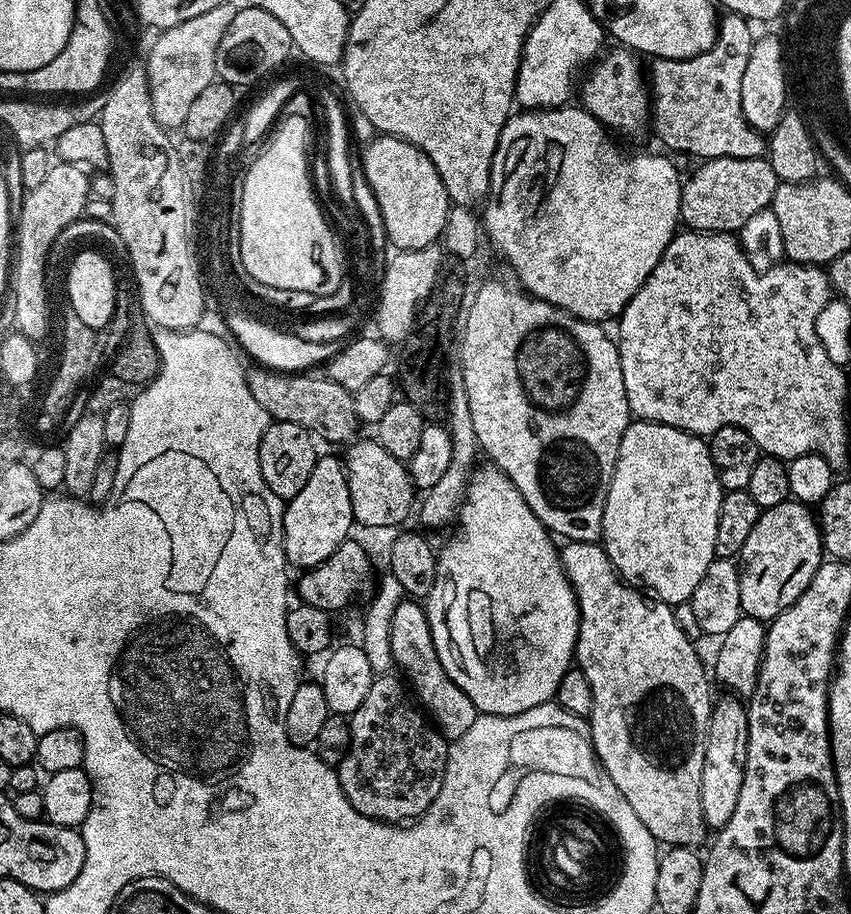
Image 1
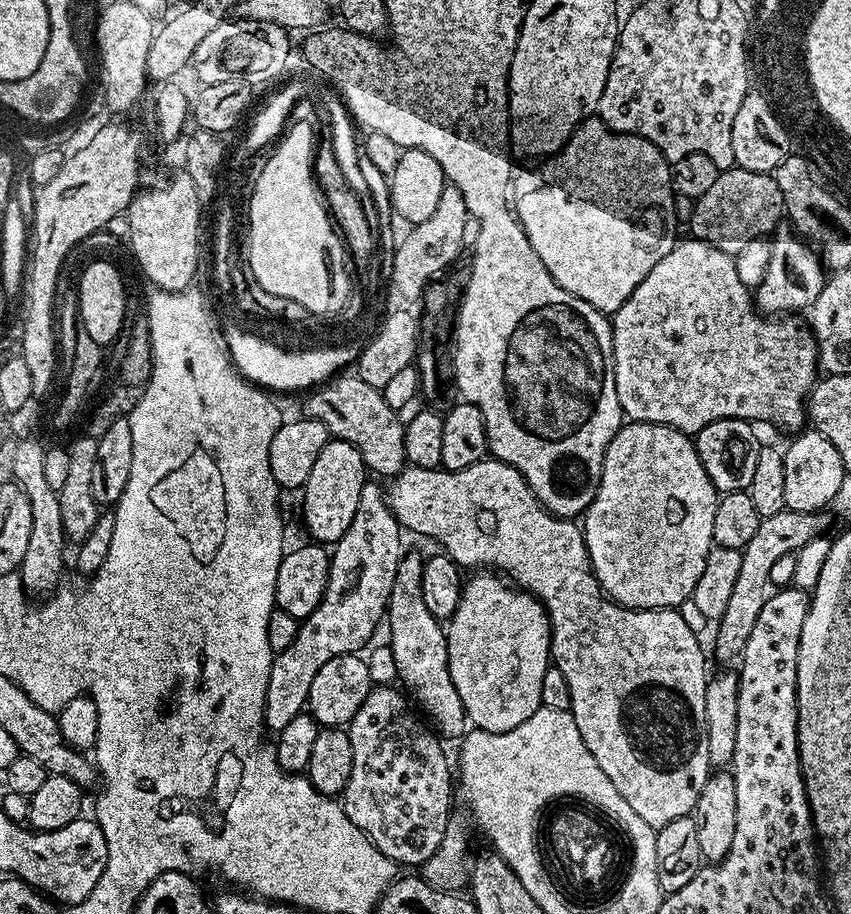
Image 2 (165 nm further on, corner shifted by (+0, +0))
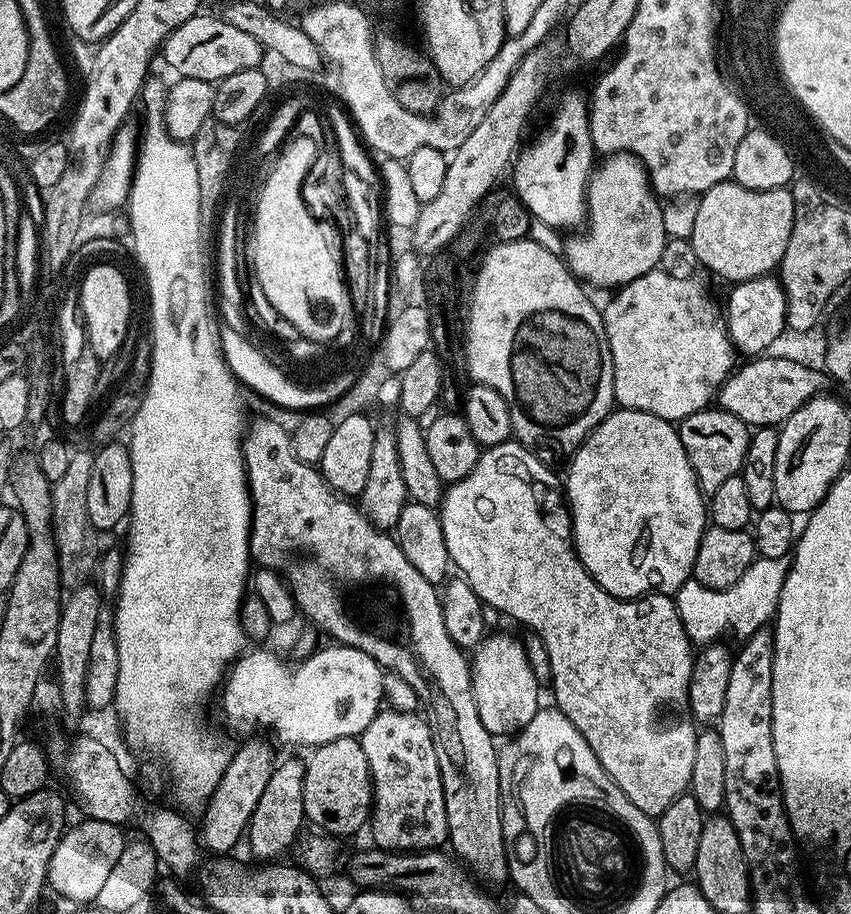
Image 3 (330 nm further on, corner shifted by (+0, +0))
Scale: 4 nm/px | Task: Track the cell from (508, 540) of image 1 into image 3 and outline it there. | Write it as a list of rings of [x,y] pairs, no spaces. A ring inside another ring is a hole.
[[[485,635],[484,641],[479,648],[475,649],[474,655],[471,657],[470,667],[472,669],[472,693],[474,702],[478,706],[478,718],[482,718],[482,726],[486,726],[486,730],[493,738],[511,737],[526,727],[534,718],[534,714],[540,711],[542,685],[534,678],[534,670],[530,670],[526,650],[519,639],[516,641],[512,636]]]

